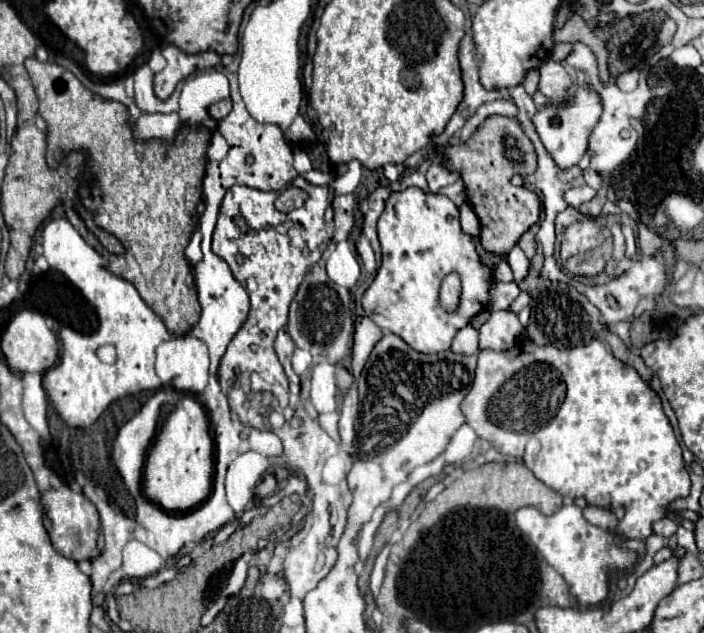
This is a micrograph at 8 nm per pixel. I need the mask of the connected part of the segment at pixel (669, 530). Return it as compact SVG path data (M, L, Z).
M660 518L652 524L652 532L658 536L664 536L664 538L670 538L676 532L676 528L678 528L678 524L670 518Z

